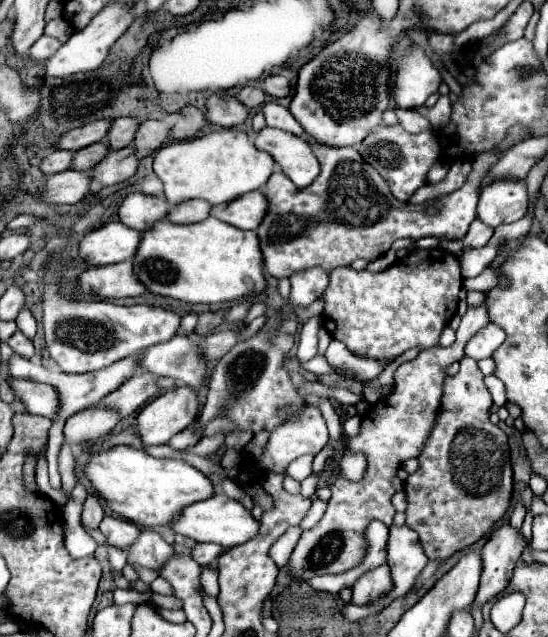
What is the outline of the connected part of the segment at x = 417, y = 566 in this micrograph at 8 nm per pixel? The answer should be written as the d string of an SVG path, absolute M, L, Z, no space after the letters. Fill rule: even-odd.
M393 524L389 528L389 540L387 540L387 564L391 568L391 578L393 578L393 588L389 590L389 594L385 596L379 596L375 598L373 602L375 604L365 604L365 606L359 606L359 604L347 604L347 612L343 612L347 616L347 620L361 620L365 616L371 616L371 614L377 614L379 610L383 610L385 606L389 606L395 598L401 598L407 594L407 590L411 588L411 584L415 582L415 576L419 576L421 568L425 568L427 564L427 556L423 552L423 546L419 542L419 536L415 530L411 530L407 524L403 526L397 526Z

